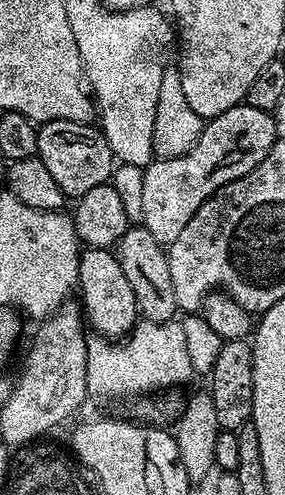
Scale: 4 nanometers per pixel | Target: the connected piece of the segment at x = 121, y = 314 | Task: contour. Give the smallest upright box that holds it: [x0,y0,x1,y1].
[78,248,138,338]

